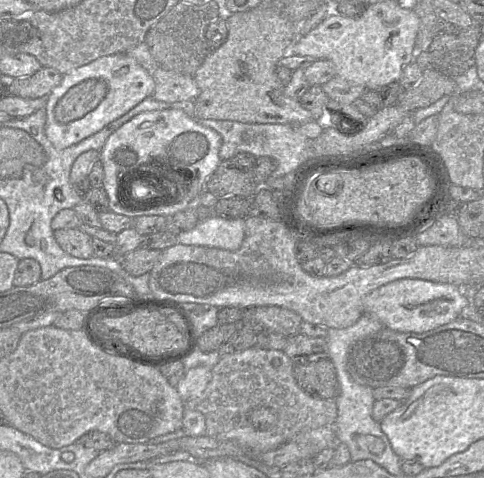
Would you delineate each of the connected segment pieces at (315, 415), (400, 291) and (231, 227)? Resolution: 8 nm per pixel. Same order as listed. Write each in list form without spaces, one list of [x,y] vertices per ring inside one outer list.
[[[257,346],[221,355],[212,368],[212,378],[206,389],[200,396],[186,401],[186,408],[204,414],[207,436],[235,441],[259,458],[302,431],[336,422],[336,399],[317,399],[303,391],[294,378],[294,365],[284,351]]]
[[[403,278],[385,284],[363,299],[365,314],[377,318],[384,327],[402,333],[425,333],[461,316],[468,299],[461,287],[434,281]]]
[[[213,215],[176,236],[179,244],[236,251],[245,237],[245,219],[224,219]]]

